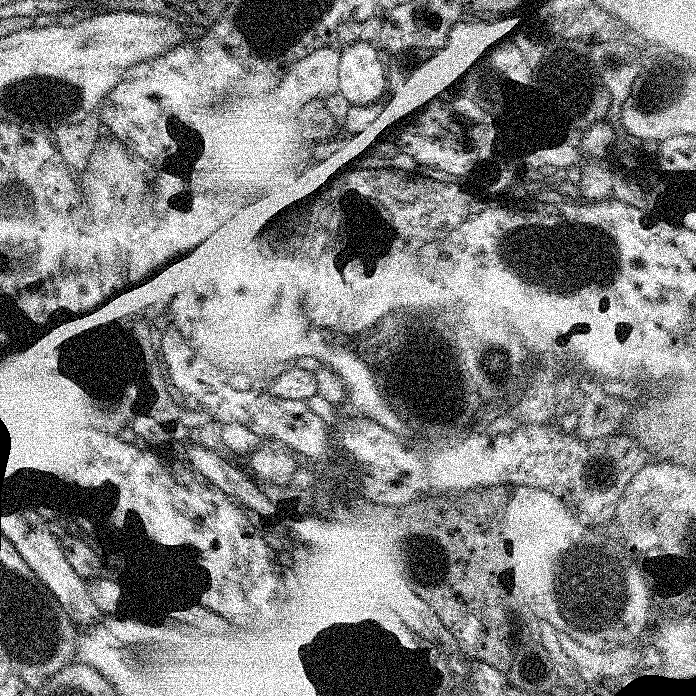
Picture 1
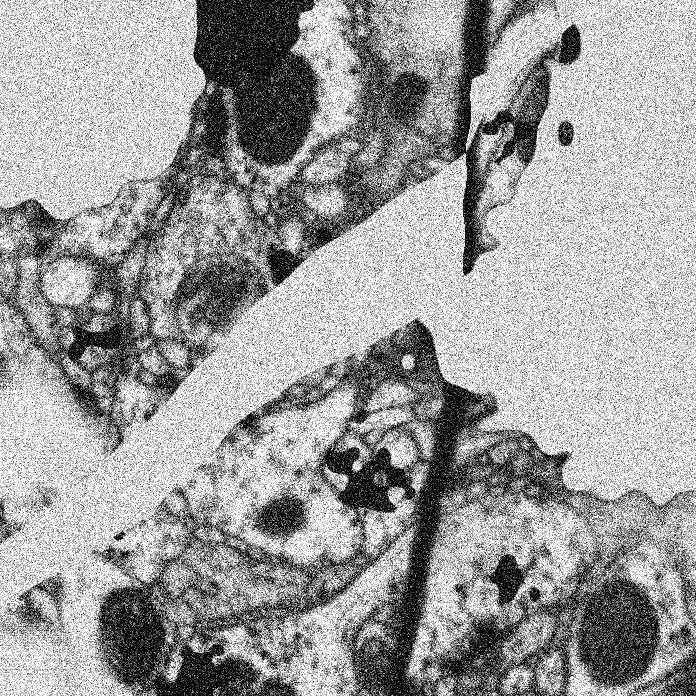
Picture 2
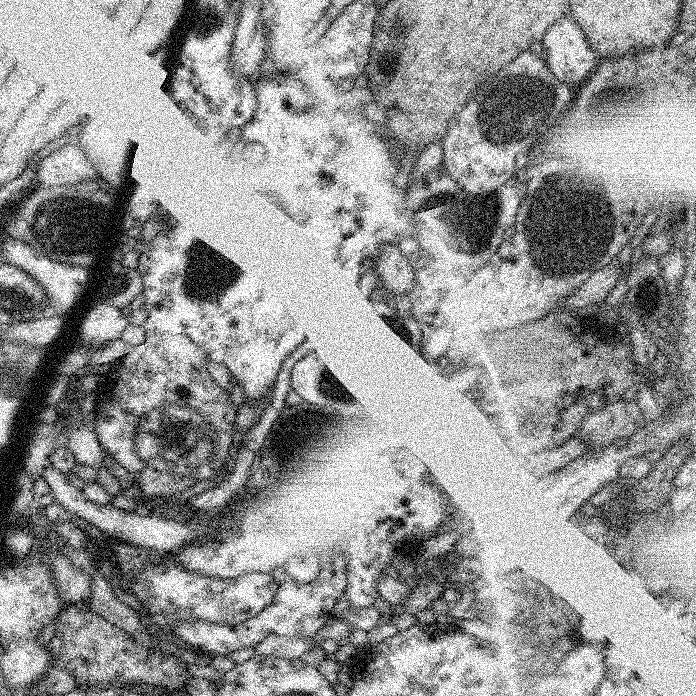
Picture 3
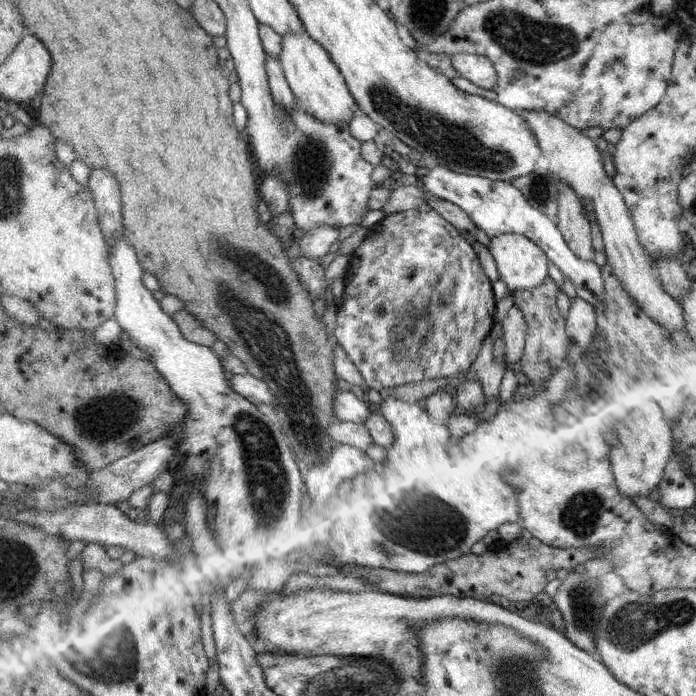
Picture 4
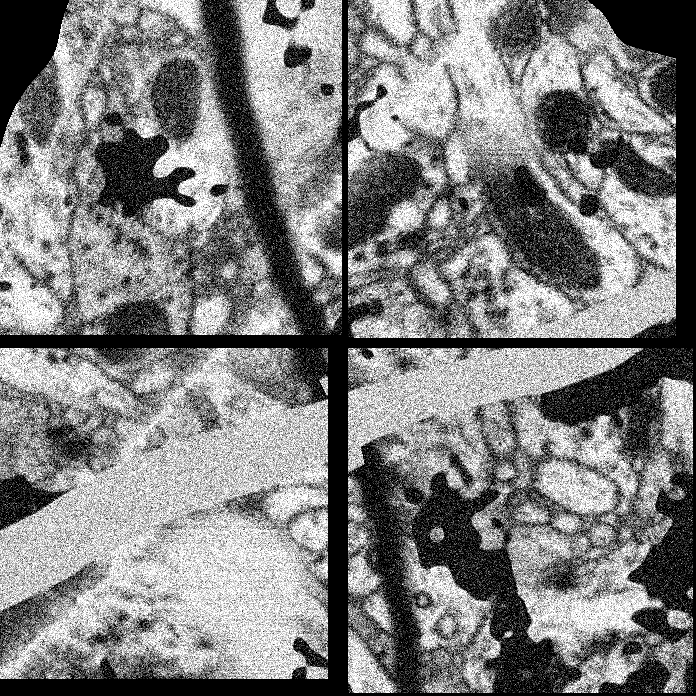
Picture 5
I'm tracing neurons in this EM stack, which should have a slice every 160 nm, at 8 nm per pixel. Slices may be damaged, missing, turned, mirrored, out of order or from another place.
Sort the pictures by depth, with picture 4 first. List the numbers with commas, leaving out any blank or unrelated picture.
4, 5, 2, 1, 3

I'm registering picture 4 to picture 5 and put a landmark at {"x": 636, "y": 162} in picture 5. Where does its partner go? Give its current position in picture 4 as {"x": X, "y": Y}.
{"x": 524, "y": 22}

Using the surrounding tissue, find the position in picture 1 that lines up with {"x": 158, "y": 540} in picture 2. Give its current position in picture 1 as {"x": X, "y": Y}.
{"x": 147, "y": 133}

